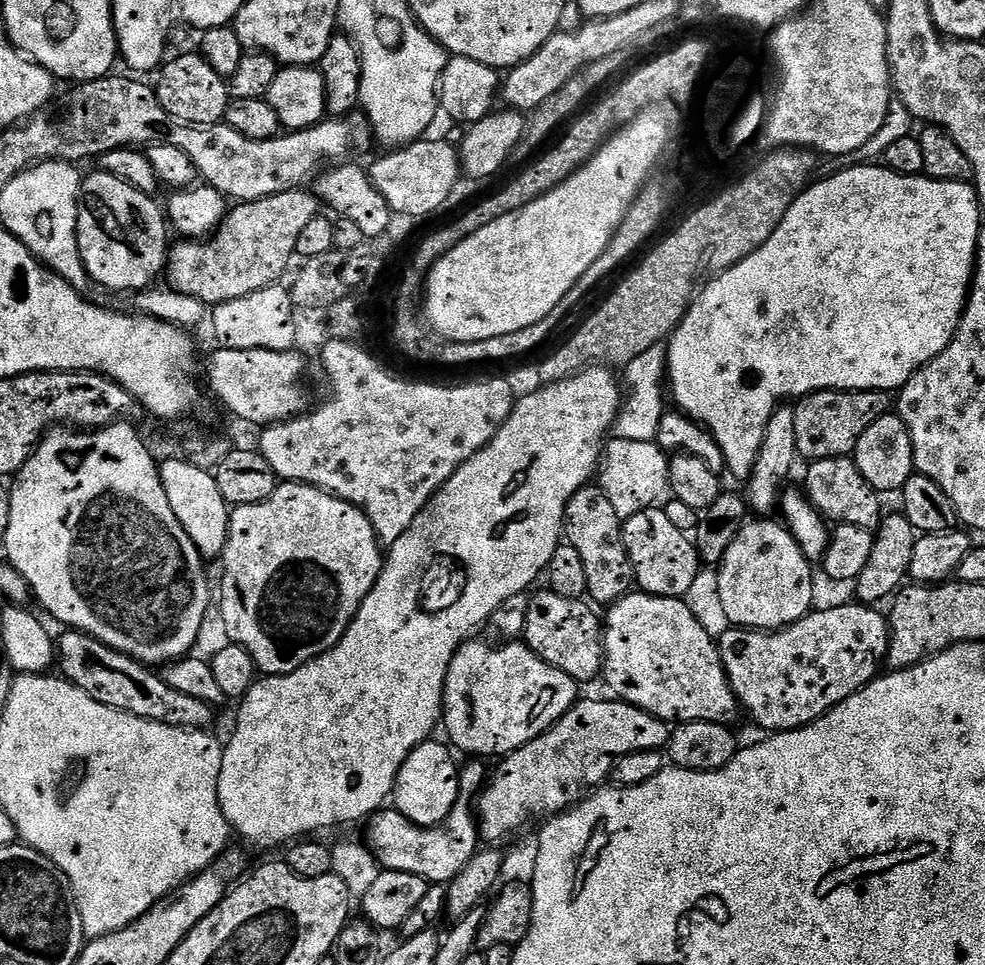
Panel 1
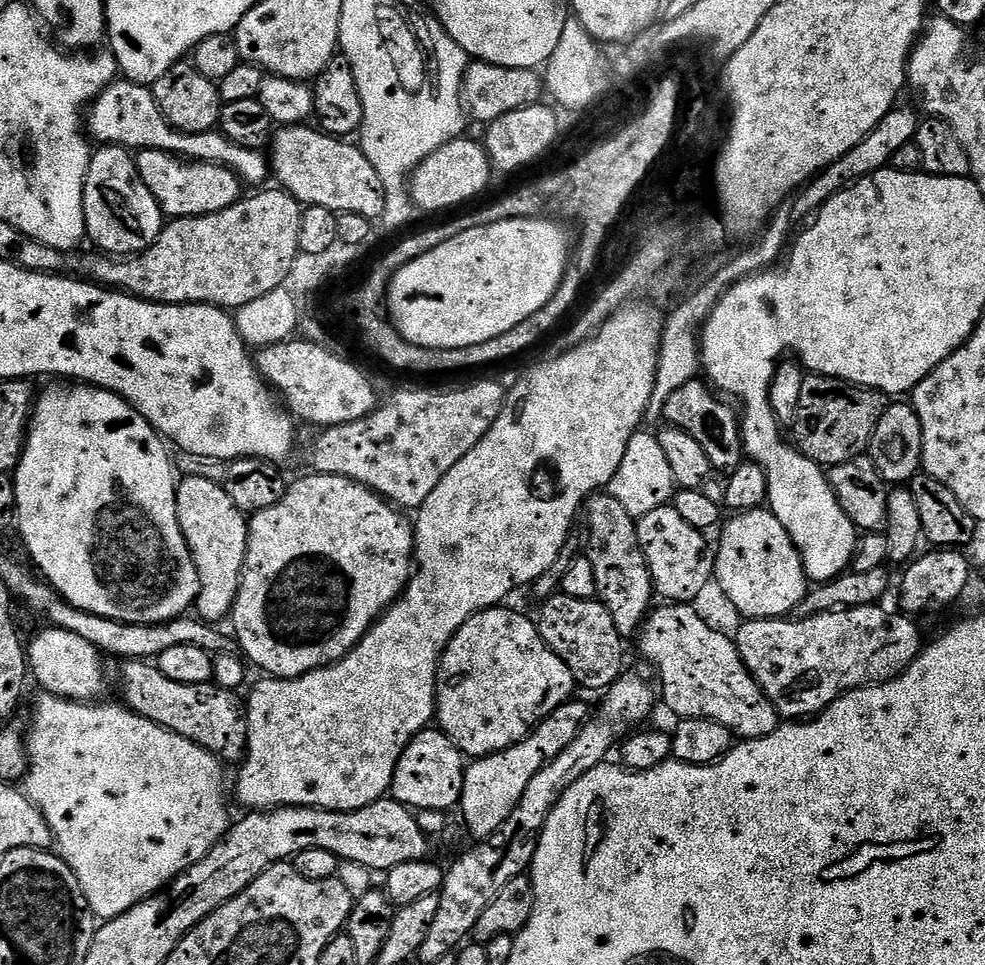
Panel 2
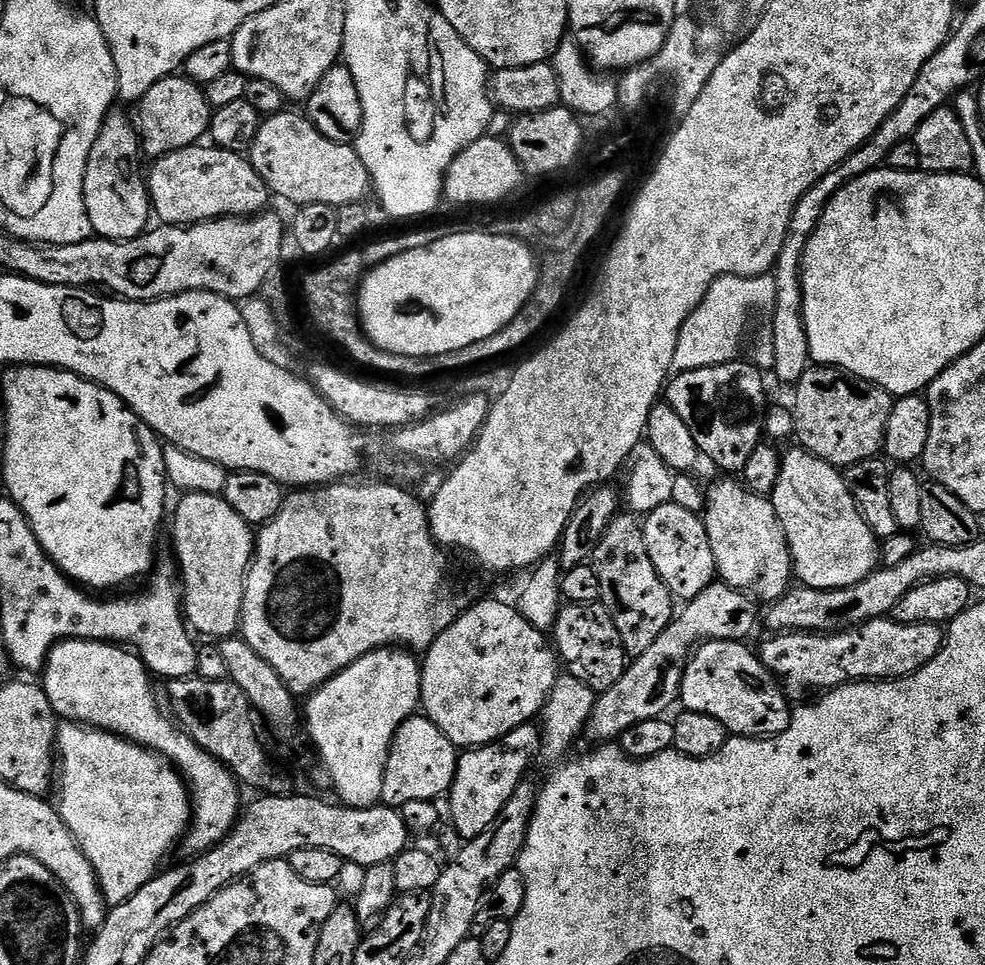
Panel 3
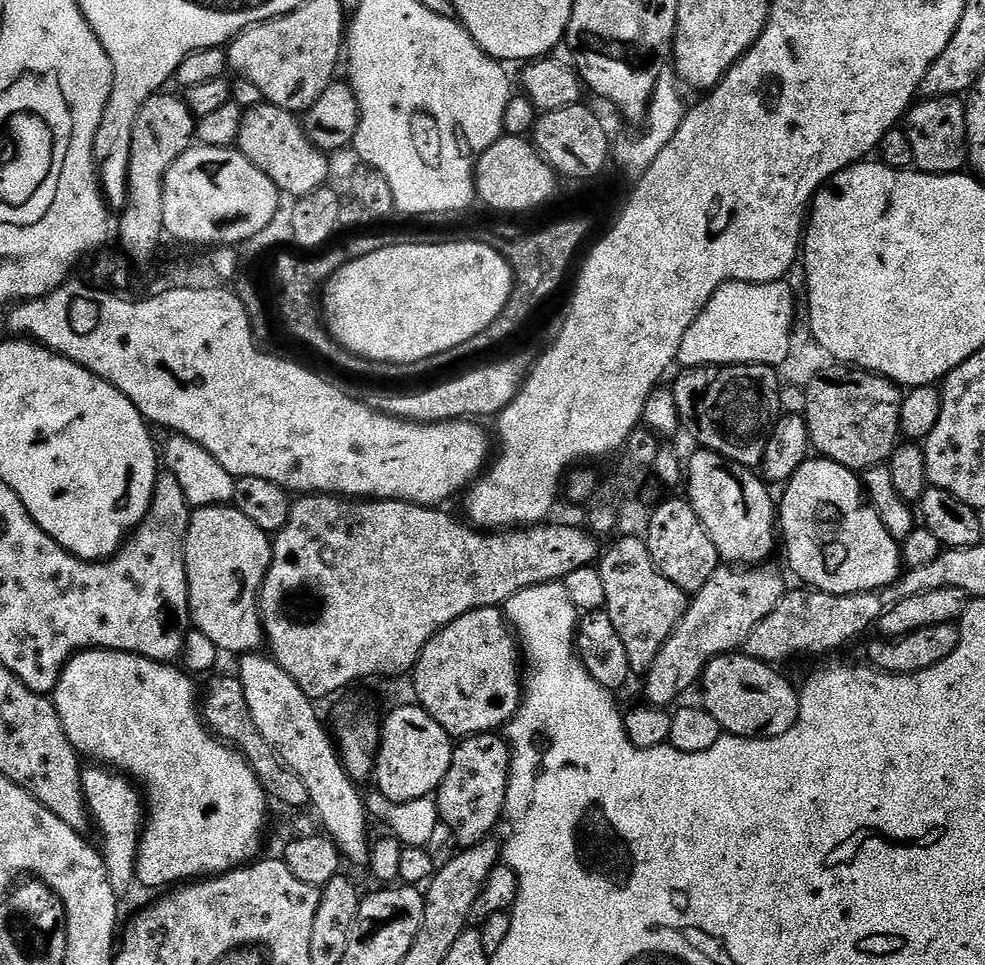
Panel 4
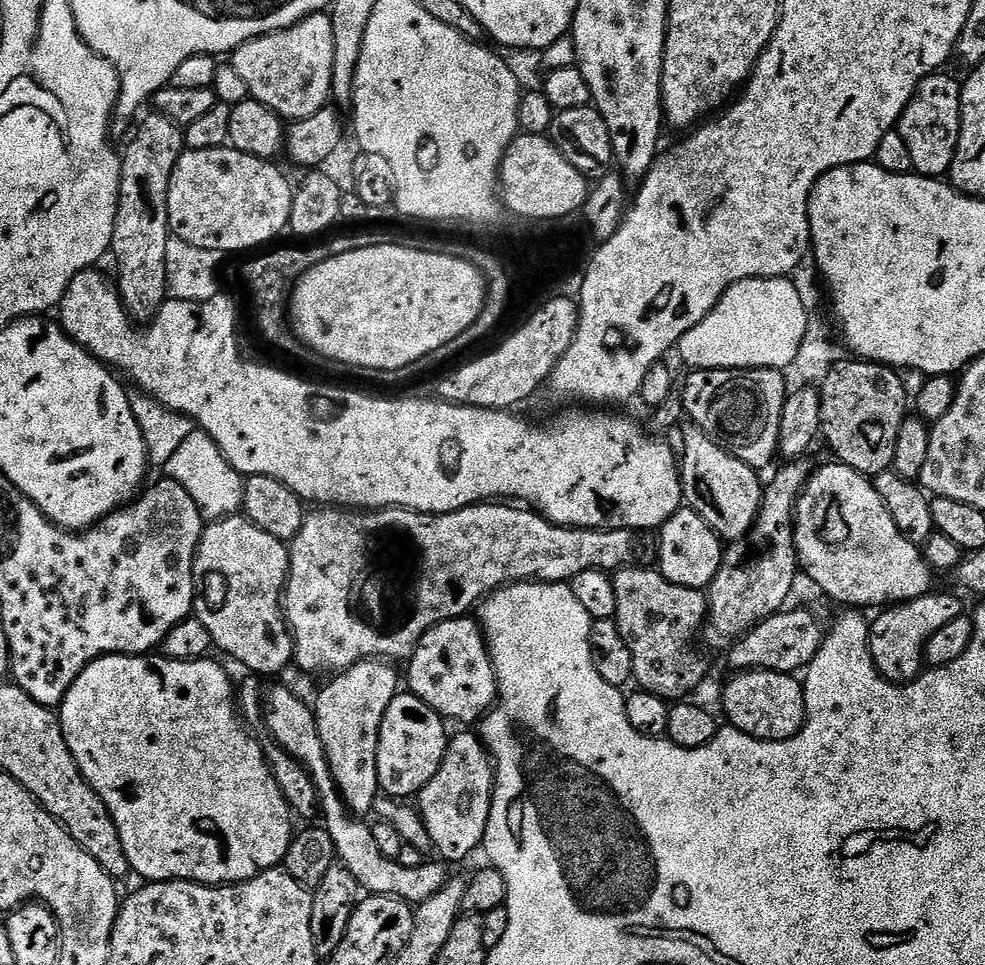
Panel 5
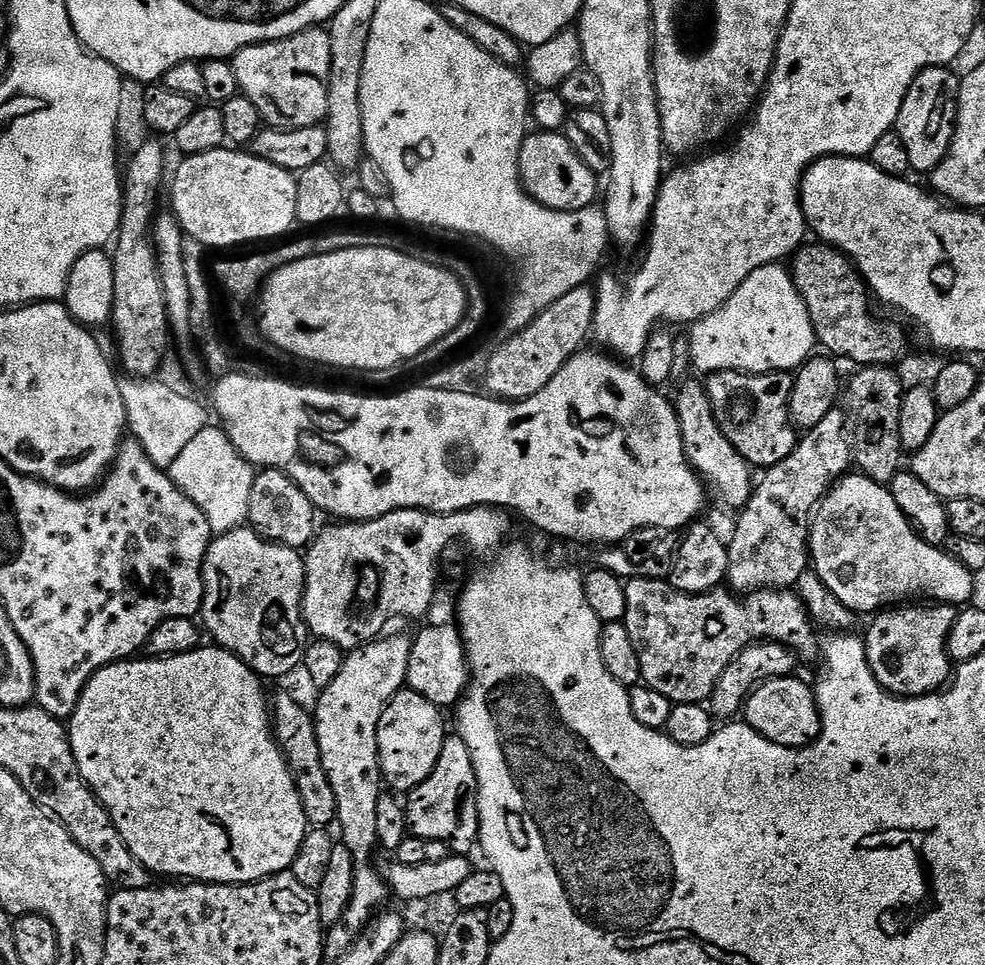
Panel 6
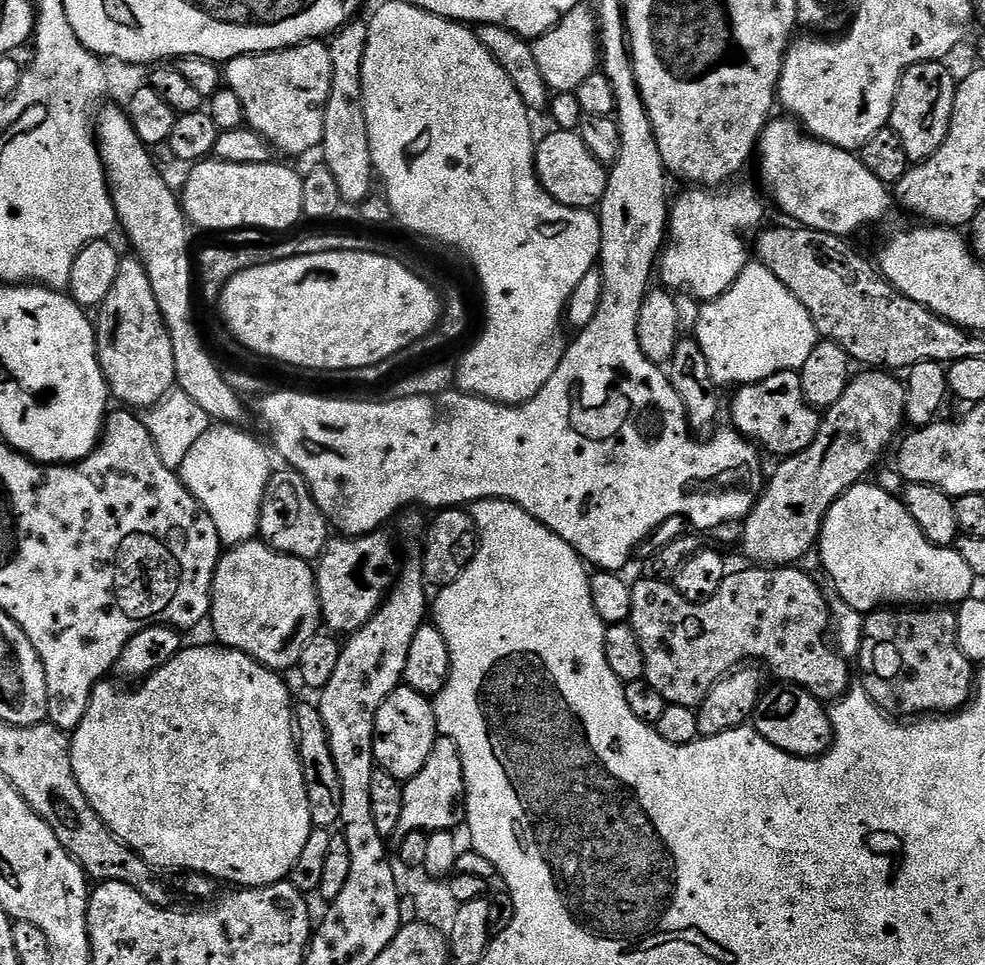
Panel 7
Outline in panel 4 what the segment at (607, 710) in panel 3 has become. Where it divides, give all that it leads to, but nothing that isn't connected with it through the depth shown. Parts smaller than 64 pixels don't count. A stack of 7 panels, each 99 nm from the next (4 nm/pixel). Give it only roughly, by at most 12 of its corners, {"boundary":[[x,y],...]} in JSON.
{"boundary":[[721,566],[649,666],[675,705],[715,656],[743,649],[784,597],[768,566]]}

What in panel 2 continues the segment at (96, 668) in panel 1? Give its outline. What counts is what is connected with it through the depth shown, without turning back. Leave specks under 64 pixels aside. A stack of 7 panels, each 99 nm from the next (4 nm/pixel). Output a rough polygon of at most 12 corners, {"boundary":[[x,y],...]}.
{"boundary":[[121,659],[123,707],[208,752],[242,744],[242,700]]}

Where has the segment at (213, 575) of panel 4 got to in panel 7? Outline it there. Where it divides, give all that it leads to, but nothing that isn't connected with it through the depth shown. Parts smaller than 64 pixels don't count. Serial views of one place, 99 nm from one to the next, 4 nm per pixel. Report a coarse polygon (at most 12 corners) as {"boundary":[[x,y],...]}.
{"boundary":[[259,539],[212,579],[219,643],[273,672],[322,628],[313,565]]}

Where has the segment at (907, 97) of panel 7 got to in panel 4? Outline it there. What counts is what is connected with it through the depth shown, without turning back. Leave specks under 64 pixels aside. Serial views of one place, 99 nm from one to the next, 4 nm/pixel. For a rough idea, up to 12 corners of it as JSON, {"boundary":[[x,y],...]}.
{"boundary":[[963,99],[913,103],[906,131],[919,171],[968,164]]}

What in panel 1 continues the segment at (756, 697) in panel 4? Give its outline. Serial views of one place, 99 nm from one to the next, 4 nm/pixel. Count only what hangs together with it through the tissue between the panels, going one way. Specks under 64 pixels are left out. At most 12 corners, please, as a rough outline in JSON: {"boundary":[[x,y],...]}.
{"boundary":[[674,596],[607,609],[602,680],[673,725],[742,705],[714,636]]}

